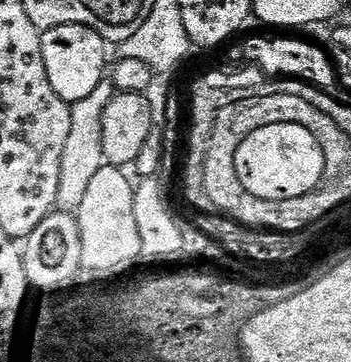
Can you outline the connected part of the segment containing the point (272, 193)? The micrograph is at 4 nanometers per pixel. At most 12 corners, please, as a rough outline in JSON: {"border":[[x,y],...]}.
{"border":[[303,126],[252,130],[235,171],[259,199],[307,195],[325,152]]}

